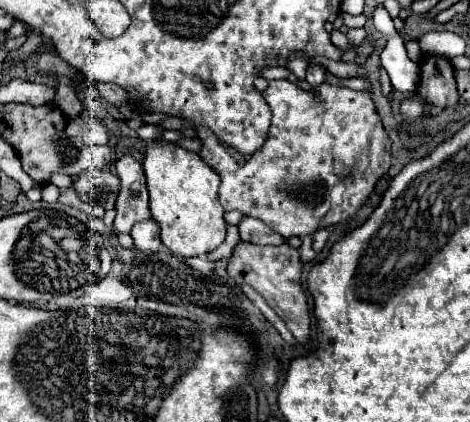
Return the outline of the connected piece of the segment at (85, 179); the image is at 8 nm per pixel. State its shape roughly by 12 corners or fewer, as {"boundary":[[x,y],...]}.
{"boundary":[[86,171],[74,189],[86,203],[114,209],[118,175]]}

